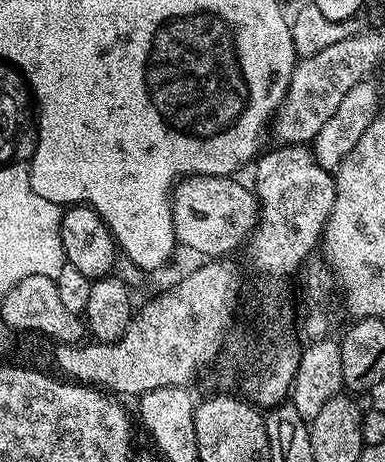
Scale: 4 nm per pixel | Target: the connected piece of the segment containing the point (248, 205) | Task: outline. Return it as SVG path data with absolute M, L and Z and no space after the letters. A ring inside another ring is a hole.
M236 176L227 177L186 177L177 182L171 194L173 198L173 230L177 245L186 245L193 253L202 253L205 259L221 259L240 250L257 226L257 194Z

